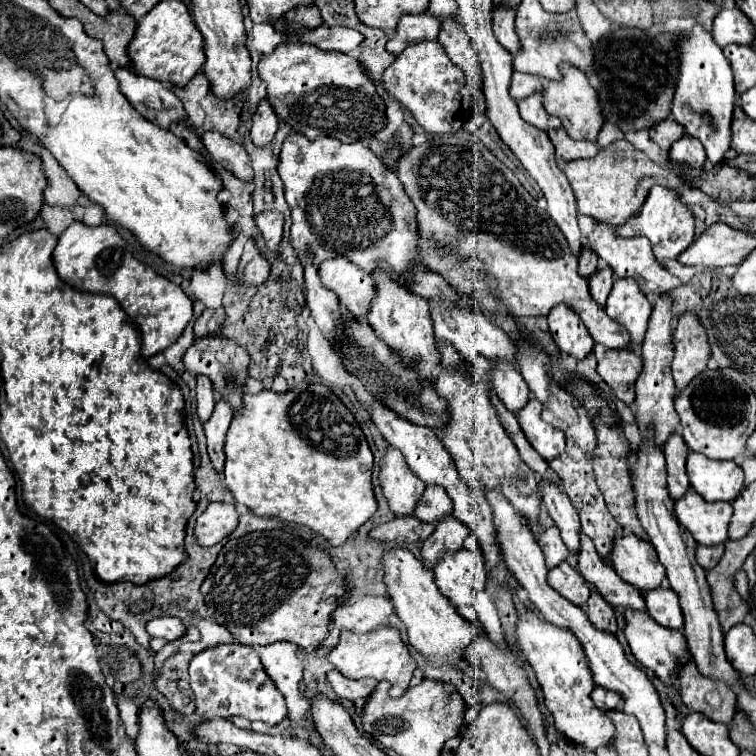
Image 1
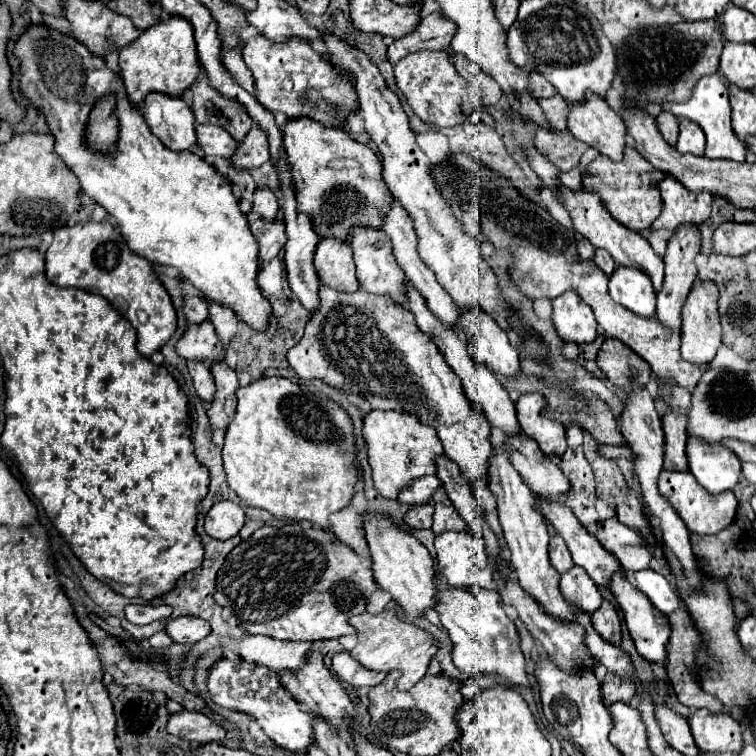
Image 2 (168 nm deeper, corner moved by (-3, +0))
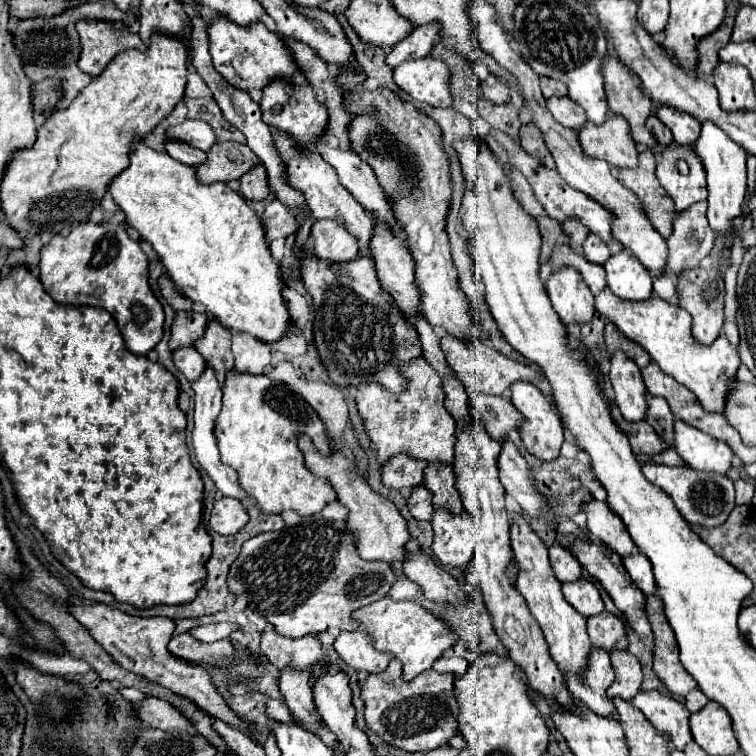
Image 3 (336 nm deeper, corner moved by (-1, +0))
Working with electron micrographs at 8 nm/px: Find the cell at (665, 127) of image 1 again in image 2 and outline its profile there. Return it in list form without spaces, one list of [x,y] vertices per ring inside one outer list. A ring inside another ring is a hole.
[[[662,111],[662,113],[656,117],[656,125],[658,125],[664,141],[674,147],[674,145],[676,145],[676,139],[678,139],[678,117],[674,117],[672,113]]]

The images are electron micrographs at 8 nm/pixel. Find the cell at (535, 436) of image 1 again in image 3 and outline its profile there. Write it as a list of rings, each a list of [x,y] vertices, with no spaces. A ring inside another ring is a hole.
[[[518,381],[510,387],[510,391],[512,391],[512,405],[526,417],[526,421],[520,427],[520,437],[524,441],[526,449],[538,459],[554,461],[560,455],[560,445],[564,441],[564,437],[562,437],[564,427],[562,427],[562,421],[560,421],[556,407],[550,405],[550,401],[546,401],[546,397],[532,383]]]

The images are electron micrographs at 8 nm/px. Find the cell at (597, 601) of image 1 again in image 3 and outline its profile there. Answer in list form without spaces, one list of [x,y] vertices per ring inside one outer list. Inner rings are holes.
[[[602,611],[594,617],[588,617],[588,635],[592,645],[604,647],[606,651],[628,647],[624,623],[610,611]]]

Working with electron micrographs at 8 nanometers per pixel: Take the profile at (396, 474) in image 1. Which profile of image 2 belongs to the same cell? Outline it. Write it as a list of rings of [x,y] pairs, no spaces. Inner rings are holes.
[[[368,411],[364,415],[362,437],[368,447],[368,463],[372,467],[374,487],[386,499],[396,499],[400,489],[412,483],[412,479],[436,473],[436,457],[444,453],[436,429],[424,425],[416,415],[404,411]]]

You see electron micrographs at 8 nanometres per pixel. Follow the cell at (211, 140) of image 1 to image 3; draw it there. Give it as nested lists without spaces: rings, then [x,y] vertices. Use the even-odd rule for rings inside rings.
[[[186,119],[184,123],[170,127],[168,135],[182,139],[188,145],[200,149],[200,151],[208,151],[216,143],[216,135],[214,135],[212,127],[206,121],[200,121],[200,119],[196,119],[196,121]]]

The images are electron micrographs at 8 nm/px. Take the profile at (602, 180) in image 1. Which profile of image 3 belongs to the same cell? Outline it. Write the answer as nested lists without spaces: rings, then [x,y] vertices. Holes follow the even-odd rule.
[[[642,151],[638,155],[638,159],[640,159],[638,167],[618,171],[618,181],[626,189],[636,193],[648,221],[654,225],[654,229],[662,237],[668,237],[672,233],[674,203],[672,203],[672,199],[668,199],[666,191],[658,185],[658,179],[654,175],[654,171],[656,171],[654,153]]]

